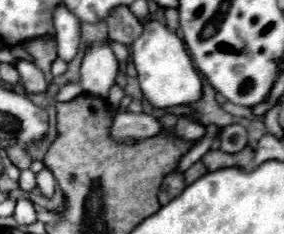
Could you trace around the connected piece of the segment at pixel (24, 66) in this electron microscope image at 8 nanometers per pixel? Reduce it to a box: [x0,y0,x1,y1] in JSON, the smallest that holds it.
[16,59,48,93]

